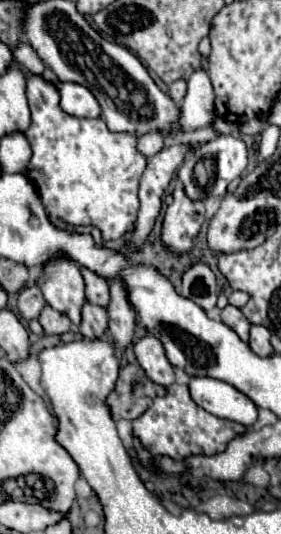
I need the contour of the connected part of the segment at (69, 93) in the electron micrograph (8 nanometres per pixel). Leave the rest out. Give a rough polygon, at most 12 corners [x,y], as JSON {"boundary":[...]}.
{"boundary":[[56,83],[60,107],[74,117],[100,117],[96,97],[78,83]]}

